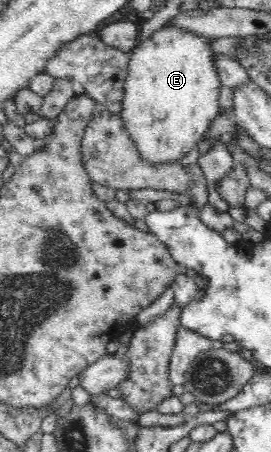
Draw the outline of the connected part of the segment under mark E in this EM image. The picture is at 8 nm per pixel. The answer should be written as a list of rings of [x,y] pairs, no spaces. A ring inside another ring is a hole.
[[[170,20],[146,40],[140,41],[130,53],[125,92],[121,101],[123,108],[119,114],[124,120],[126,131],[133,137],[146,161],[178,161],[192,147],[199,144],[202,133],[207,130],[210,121],[219,114],[218,96],[223,85],[215,66],[217,54],[212,51],[211,40],[212,37],[196,35],[178,27],[175,21]]]

